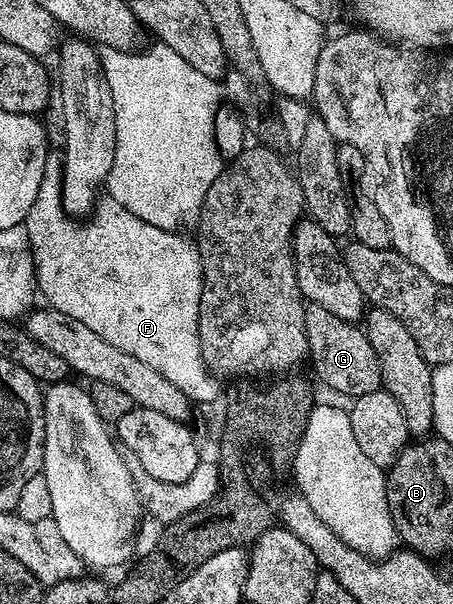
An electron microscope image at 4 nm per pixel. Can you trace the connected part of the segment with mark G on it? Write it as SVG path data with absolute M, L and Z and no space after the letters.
M308 303L304 306L304 330L308 340L308 357L316 373L336 393L347 399L370 395L370 391L381 388L380 360L370 347L367 332L359 324L338 319L330 315L326 307Z

